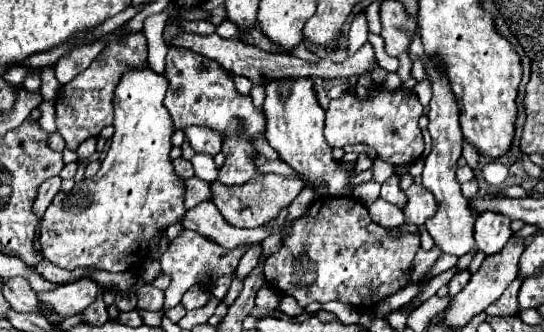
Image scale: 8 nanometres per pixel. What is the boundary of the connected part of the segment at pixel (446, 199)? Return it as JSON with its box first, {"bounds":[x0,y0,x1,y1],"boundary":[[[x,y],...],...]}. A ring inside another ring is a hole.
{"bounds":[423,59,475,257],"boundary":[[[429,59],[429,75],[433,81],[433,99],[431,99],[427,117],[429,117],[429,133],[433,137],[433,147],[425,159],[423,185],[439,201],[439,209],[437,209],[437,217],[429,219],[429,223],[425,223],[425,227],[443,253],[453,253],[453,255],[461,257],[467,251],[475,249],[475,239],[473,239],[475,217],[469,211],[469,199],[463,197],[459,183],[455,181],[457,159],[461,157],[461,145],[463,145],[463,135],[459,129],[459,111],[457,111],[457,103],[453,103],[453,93],[449,91],[445,77],[437,75],[437,67],[433,67],[431,59]]]}

